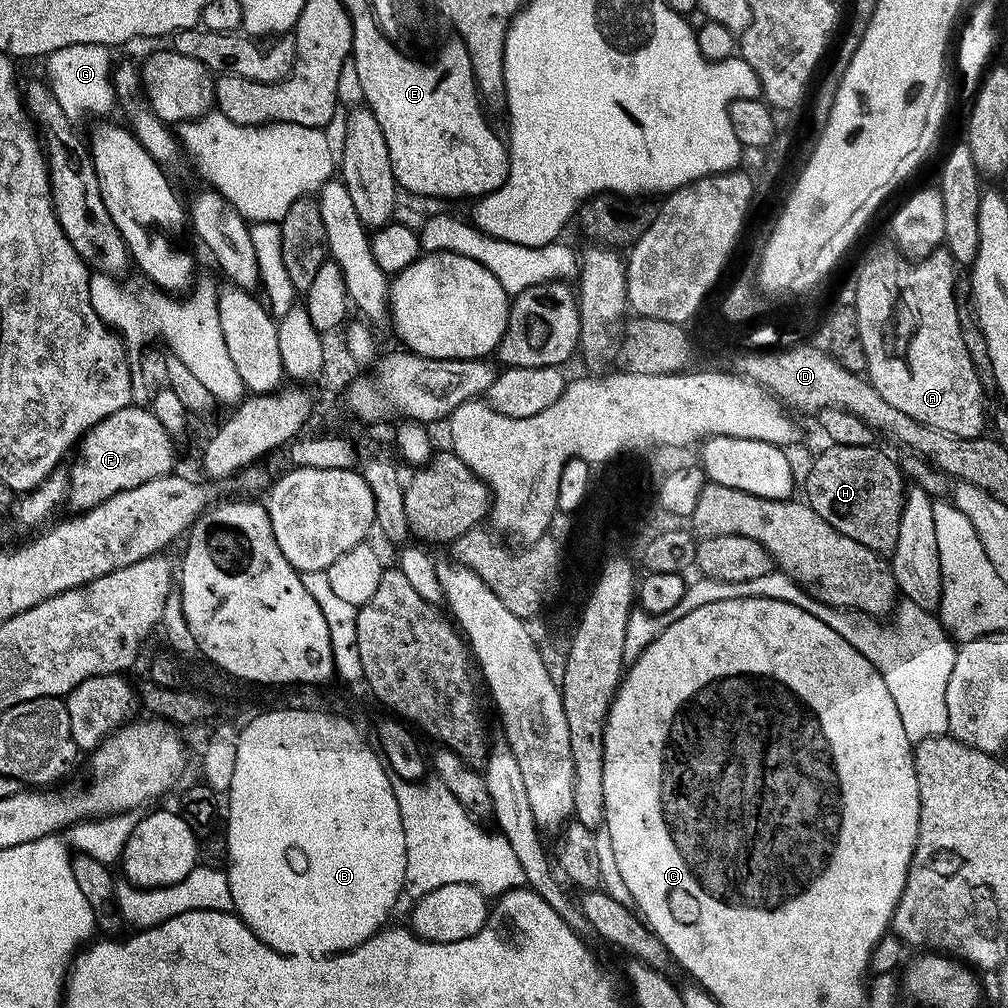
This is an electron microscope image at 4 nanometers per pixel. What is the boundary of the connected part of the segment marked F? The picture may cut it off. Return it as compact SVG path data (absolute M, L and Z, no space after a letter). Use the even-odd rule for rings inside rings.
M136 407L118 410L84 433L78 446L80 457L68 472L67 507L80 514L89 512L122 490L142 486L142 482L150 482L173 471L172 463L176 460L176 452L172 449L173 433L167 432L162 422L158 422L151 407Z

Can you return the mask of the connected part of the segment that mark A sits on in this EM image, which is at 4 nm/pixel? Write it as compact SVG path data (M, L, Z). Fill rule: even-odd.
M944 246L915 263L920 272L916 272L916 284L912 284L912 304L920 312L920 336L912 344L912 384L892 392L890 406L898 406L902 414L910 414L910 418L934 426L934 430L958 434L958 438L983 436L986 391L962 336L962 315L956 309L958 265Z

